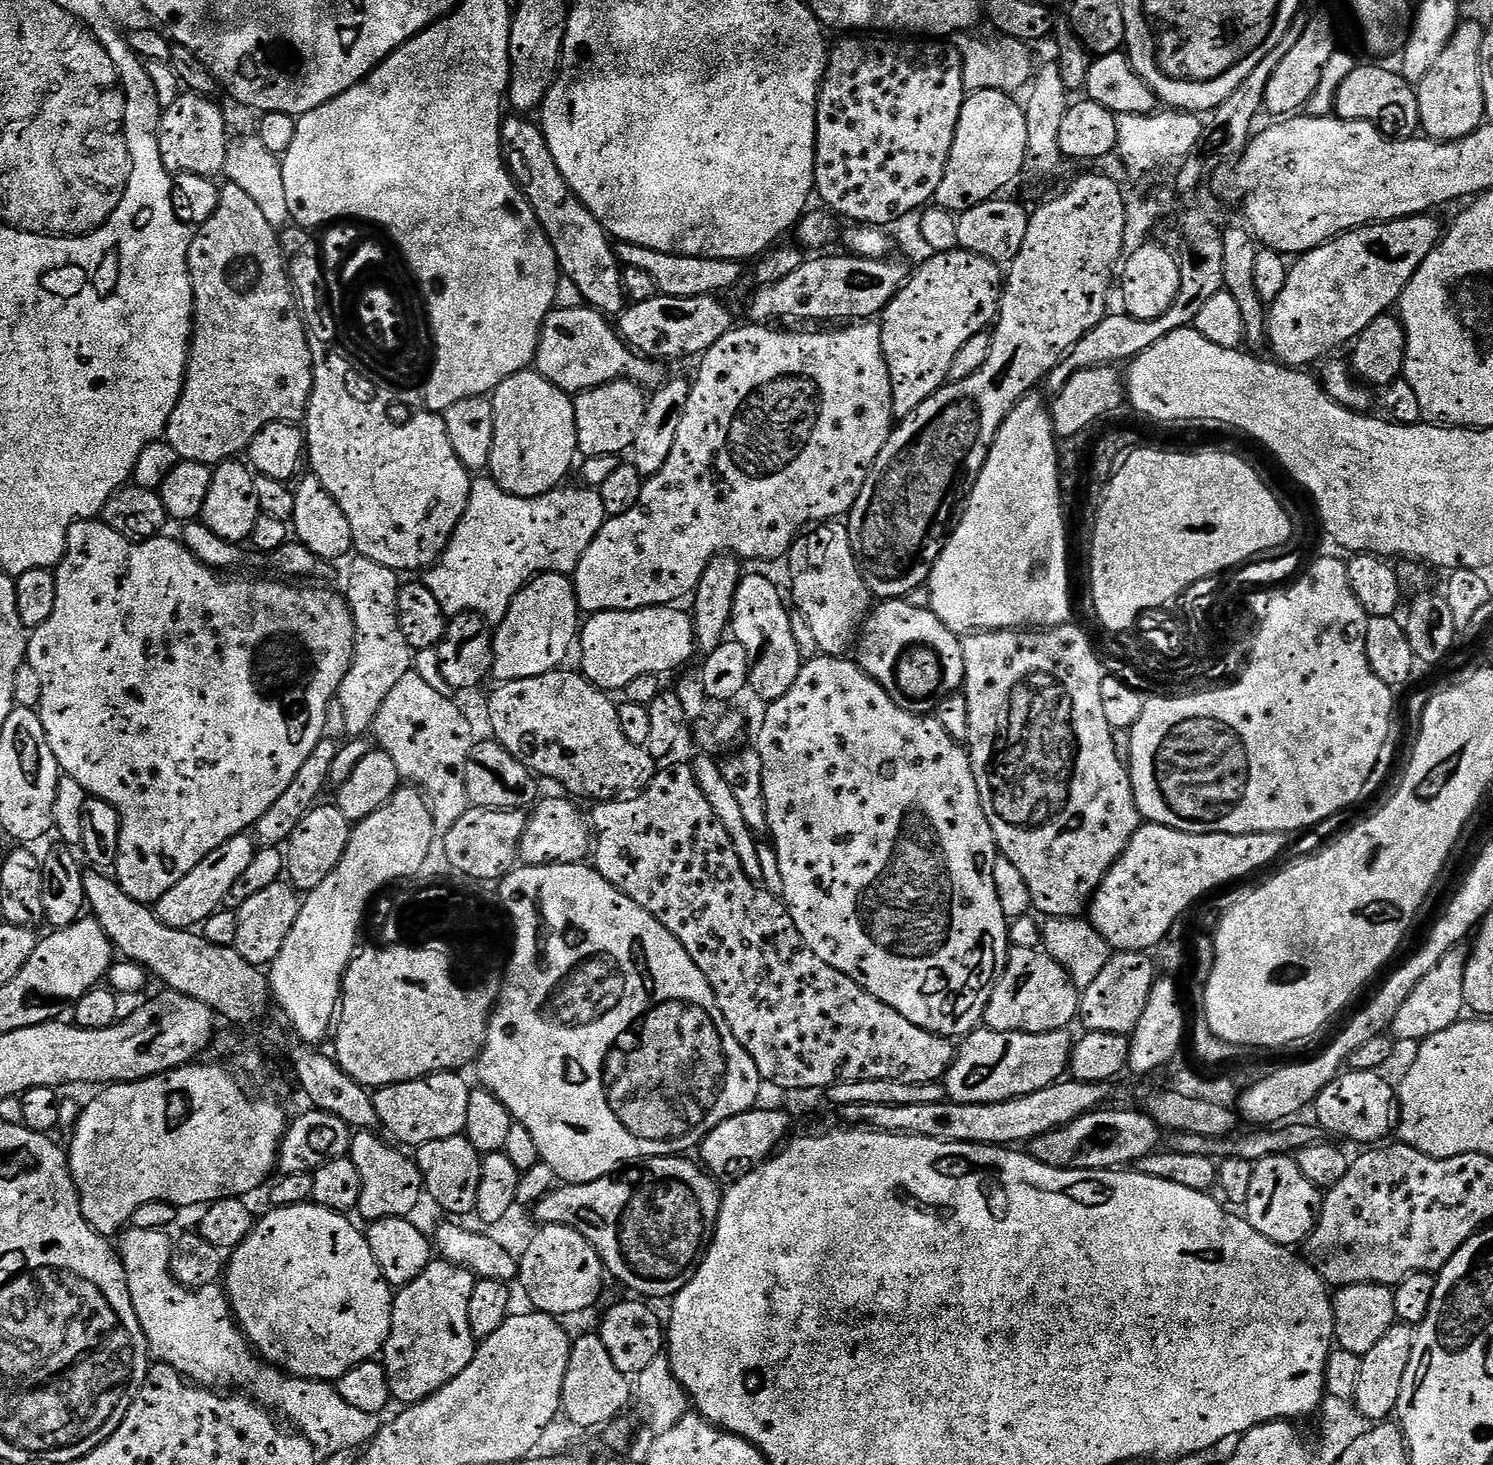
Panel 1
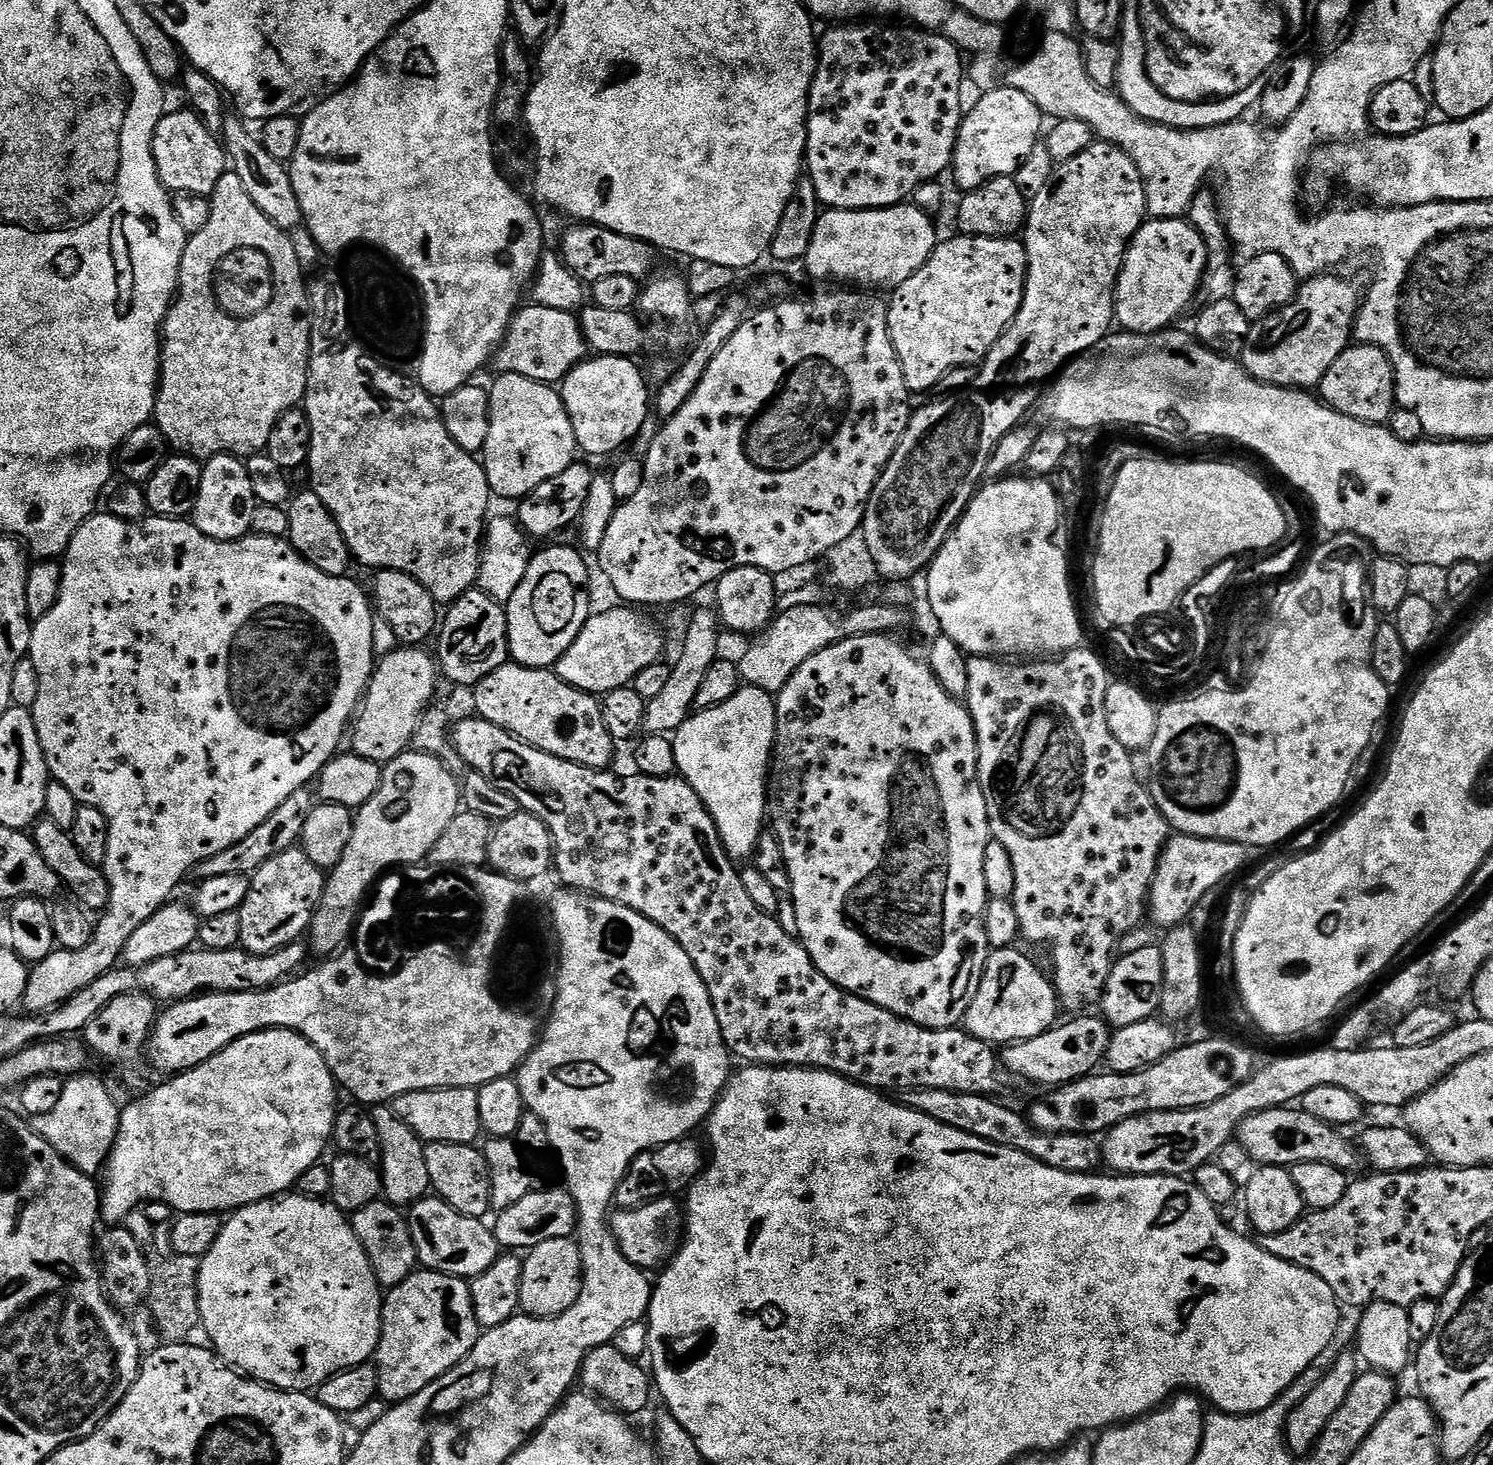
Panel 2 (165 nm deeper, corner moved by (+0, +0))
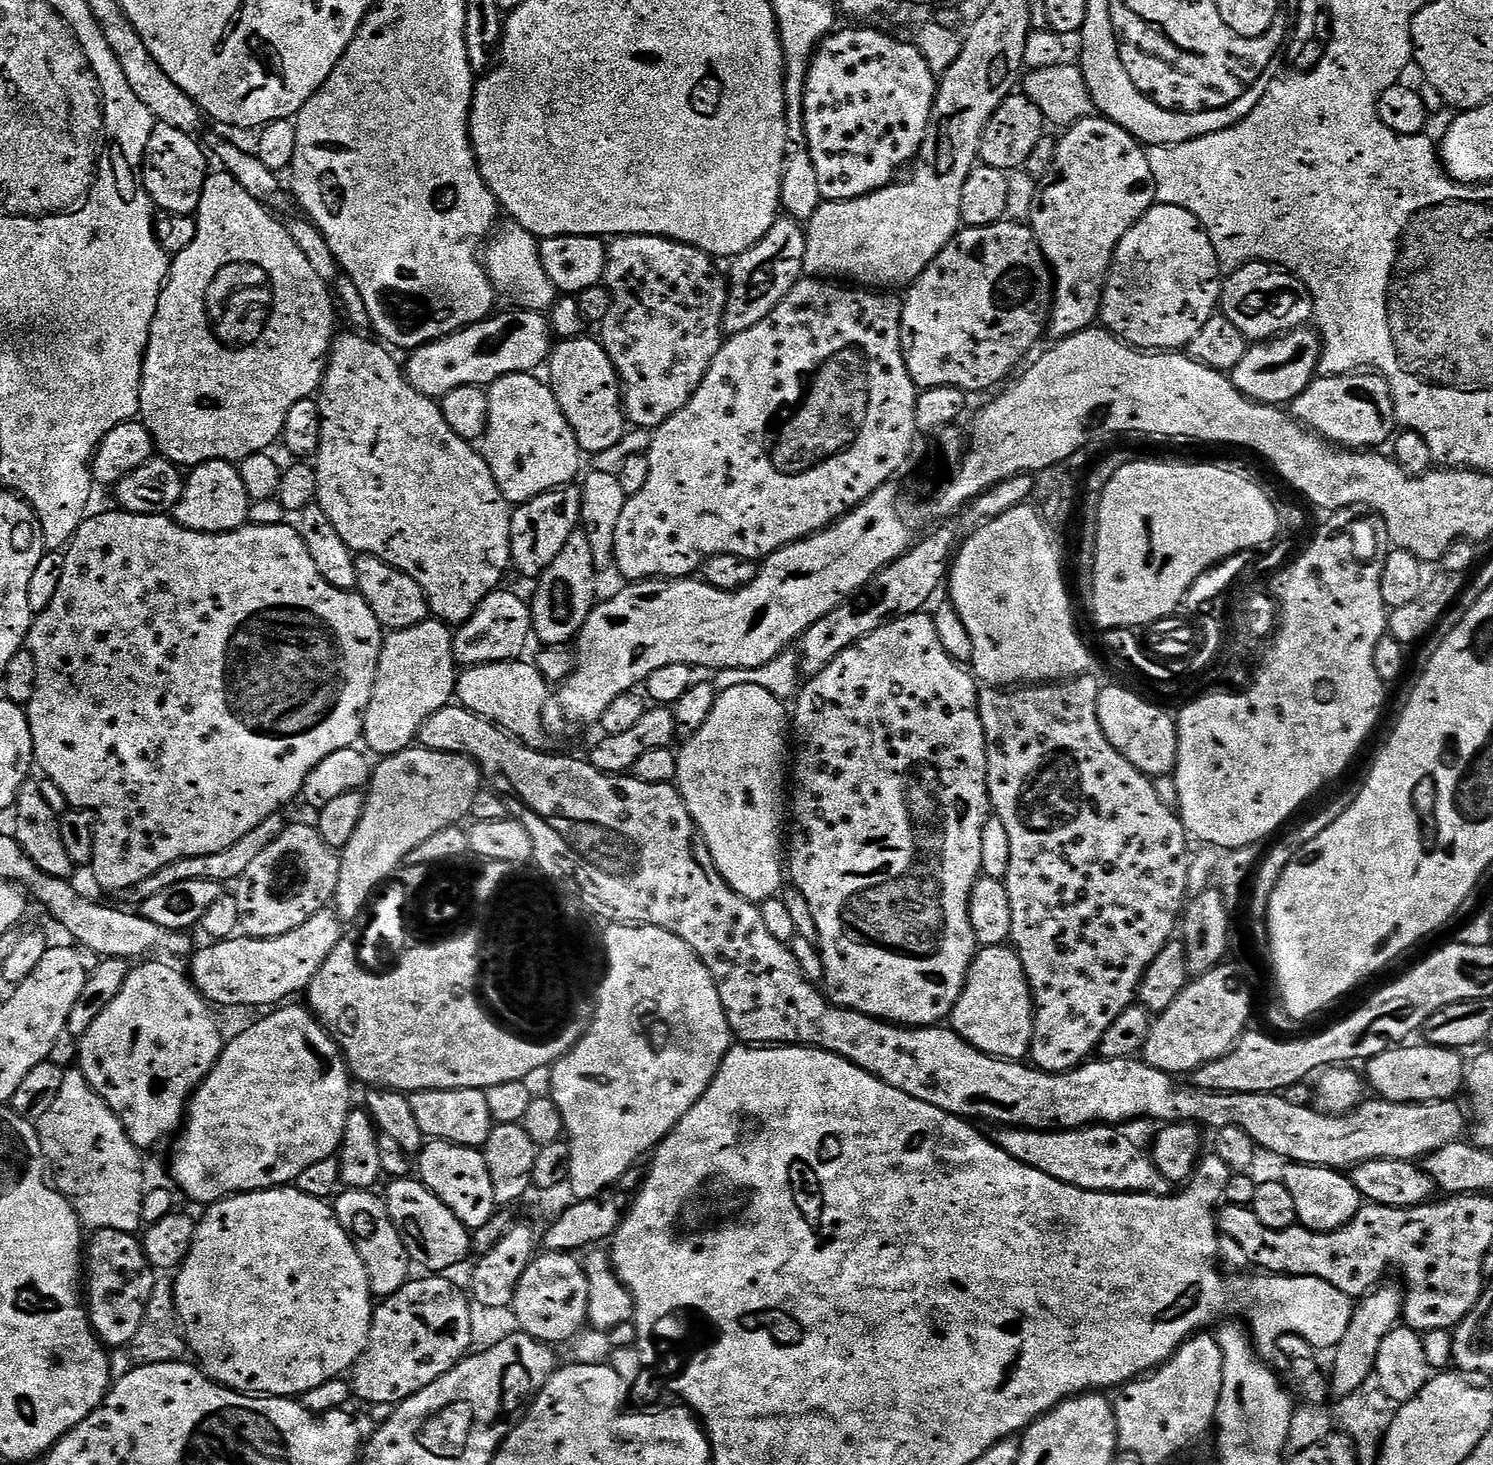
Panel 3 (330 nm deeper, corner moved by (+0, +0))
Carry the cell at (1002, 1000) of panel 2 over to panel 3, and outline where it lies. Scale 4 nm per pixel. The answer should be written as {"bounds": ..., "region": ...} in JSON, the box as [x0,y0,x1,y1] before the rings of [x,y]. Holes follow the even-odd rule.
{"bounds":[952,946,1035,1062],"region":[[[1008,946],[981,947],[972,959],[964,989],[952,1011],[952,1031],[986,1054],[1020,1062],[1031,1053],[1035,1017],[1032,988],[1015,951]]]}

